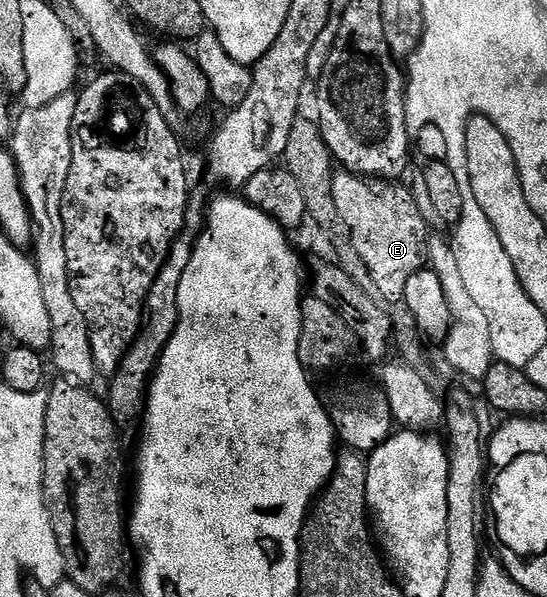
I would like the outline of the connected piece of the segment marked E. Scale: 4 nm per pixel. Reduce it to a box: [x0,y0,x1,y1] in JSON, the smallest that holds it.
[332,170,430,304]

